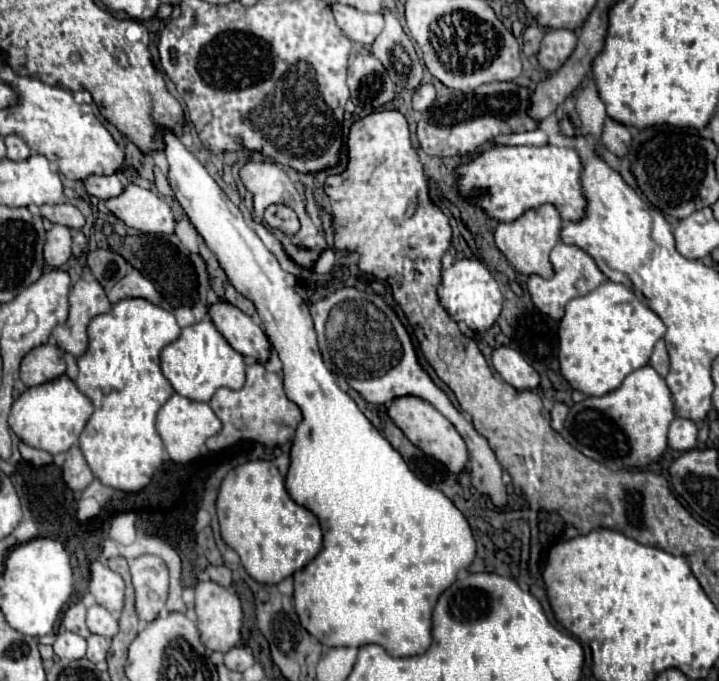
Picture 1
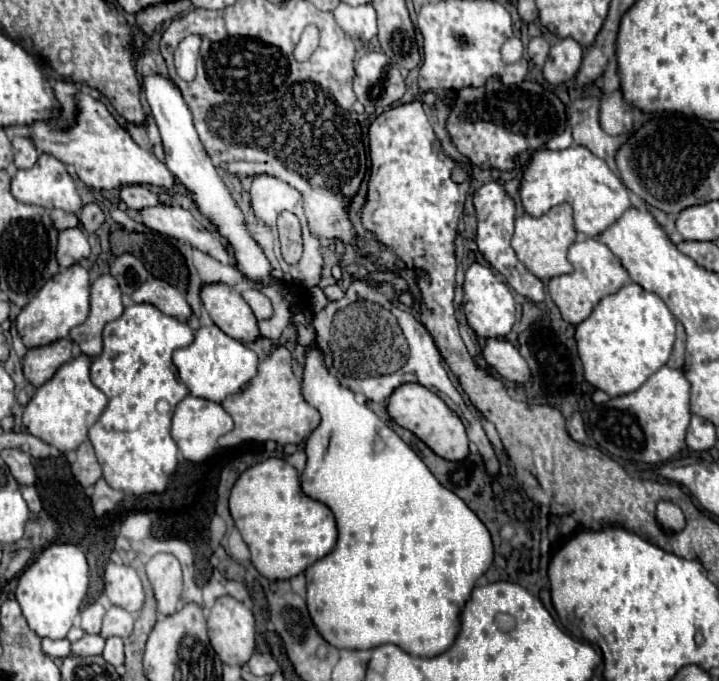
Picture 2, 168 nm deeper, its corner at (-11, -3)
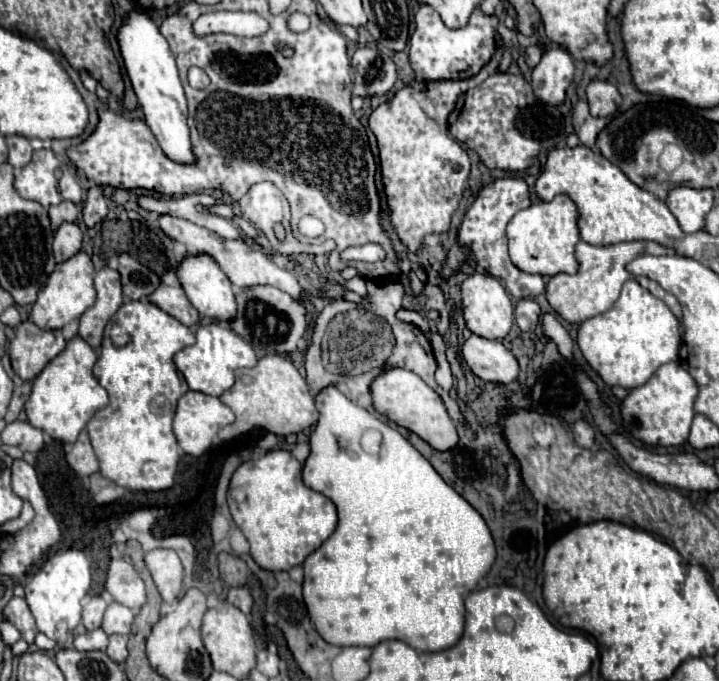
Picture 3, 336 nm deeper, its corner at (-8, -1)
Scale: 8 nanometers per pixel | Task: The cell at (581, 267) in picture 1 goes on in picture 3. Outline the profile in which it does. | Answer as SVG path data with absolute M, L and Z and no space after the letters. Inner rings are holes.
M584 240L576 244L576 258L580 262L578 274L556 274L550 278L546 286L546 298L550 306L570 324L582 324L584 320L602 314L608 310L616 298L620 296L622 284L626 282L626 264L640 254L674 254L674 250L668 250L656 242L622 242L612 246L592 246Z

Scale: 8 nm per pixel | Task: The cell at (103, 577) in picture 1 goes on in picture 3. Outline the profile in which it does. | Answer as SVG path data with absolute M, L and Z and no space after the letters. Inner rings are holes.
M118 558L118 560L110 562L105 586L116 602L120 602L132 610L142 608L142 604L146 602L144 582L128 560Z

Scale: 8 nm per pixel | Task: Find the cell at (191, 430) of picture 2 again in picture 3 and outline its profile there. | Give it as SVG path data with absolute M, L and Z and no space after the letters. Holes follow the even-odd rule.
M188 390L178 400L178 408L176 408L176 416L174 416L174 434L178 438L180 448L186 454L202 456L208 448L224 442L224 440L220 440L218 432L220 432L220 428L224 428L232 422L234 422L234 412L226 404L222 404L216 396L208 396L208 394L202 394L202 392Z

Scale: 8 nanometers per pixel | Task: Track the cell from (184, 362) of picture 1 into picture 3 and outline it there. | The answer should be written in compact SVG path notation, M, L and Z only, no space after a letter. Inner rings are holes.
M210 322L198 326L196 344L180 350L174 356L174 364L184 374L190 390L220 396L234 384L234 370L242 366L252 368L256 364L256 354L252 346L246 340L242 340L238 334L234 334L228 326L222 326L220 322Z

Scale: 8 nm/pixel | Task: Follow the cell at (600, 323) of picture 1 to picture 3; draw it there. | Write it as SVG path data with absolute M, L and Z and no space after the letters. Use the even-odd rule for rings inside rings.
M628 280L622 286L616 304L586 322L578 330L578 346L588 364L610 386L622 386L626 390L642 386L658 366L678 360L680 350L680 322L670 308L636 280Z

